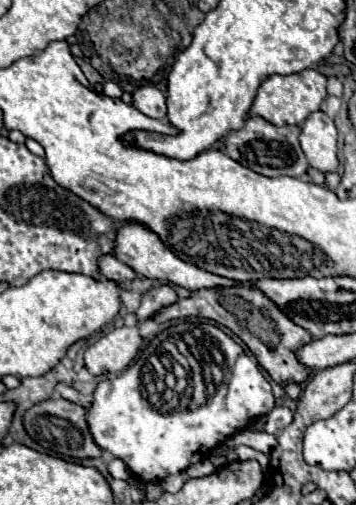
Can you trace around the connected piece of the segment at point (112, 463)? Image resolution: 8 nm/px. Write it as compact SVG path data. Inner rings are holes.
M113 457L113 459L107 461L107 471L109 471L109 475L111 475L113 479L127 479L127 477L129 477L127 465L125 465L121 459L117 459L117 457Z

